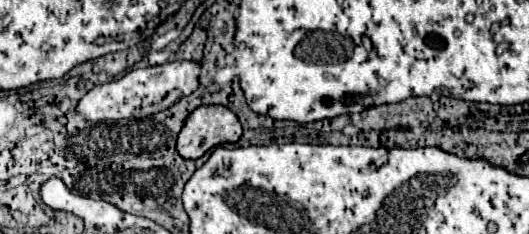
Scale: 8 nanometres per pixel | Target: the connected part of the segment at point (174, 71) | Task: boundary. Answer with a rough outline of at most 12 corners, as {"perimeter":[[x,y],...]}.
{"perimeter":[[172,61],[96,85],[90,122],[143,119],[198,89],[202,63]]}

